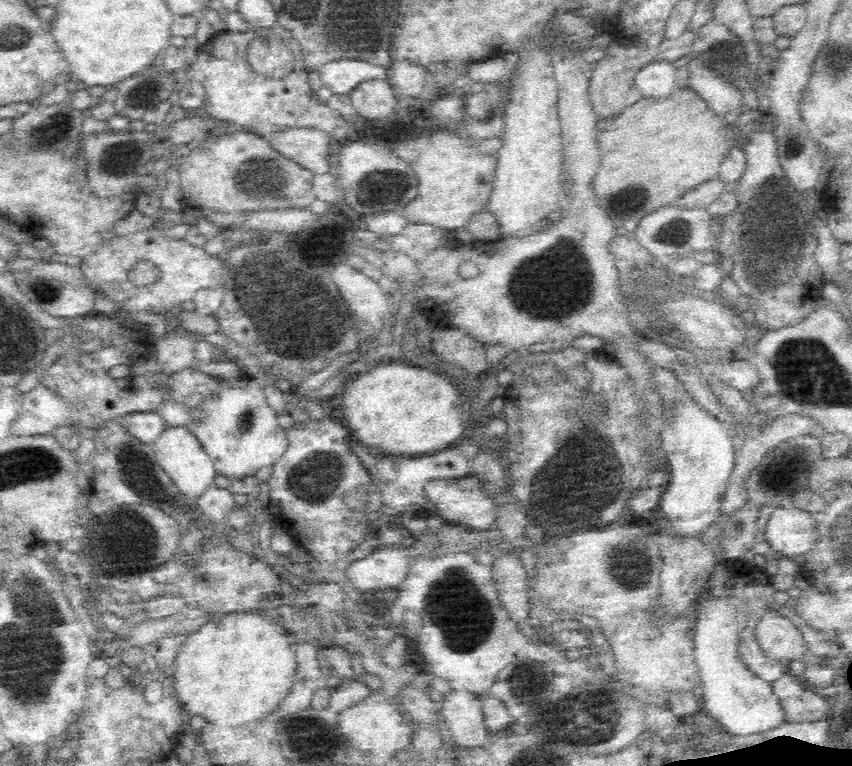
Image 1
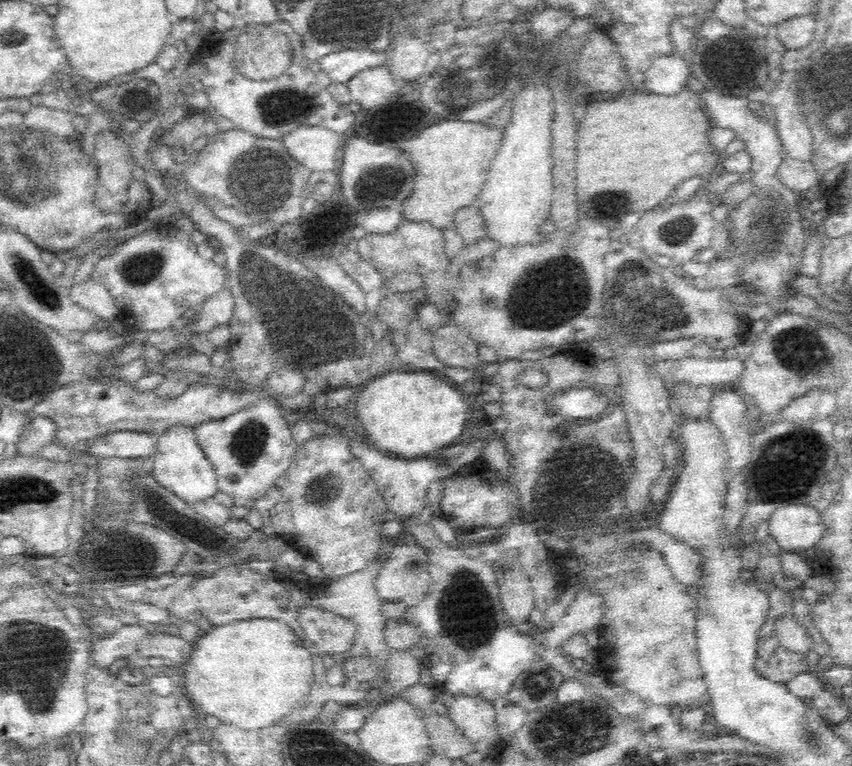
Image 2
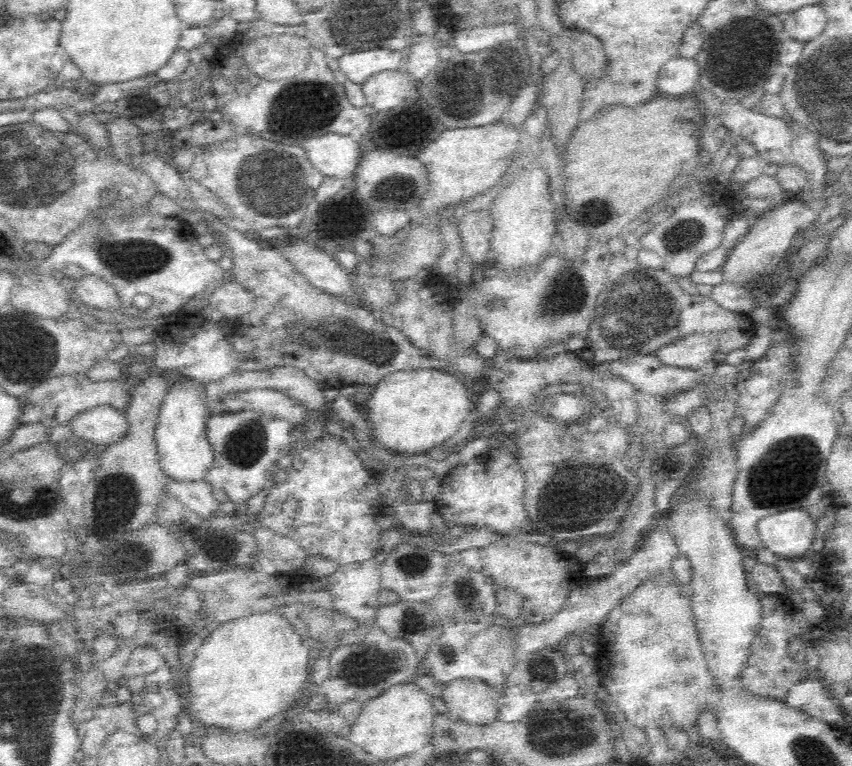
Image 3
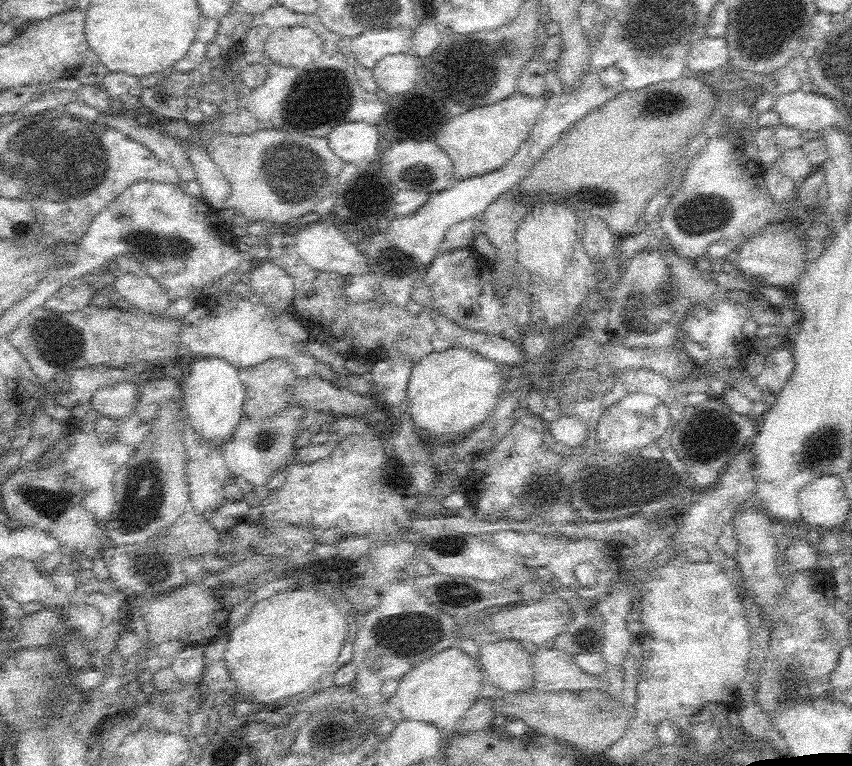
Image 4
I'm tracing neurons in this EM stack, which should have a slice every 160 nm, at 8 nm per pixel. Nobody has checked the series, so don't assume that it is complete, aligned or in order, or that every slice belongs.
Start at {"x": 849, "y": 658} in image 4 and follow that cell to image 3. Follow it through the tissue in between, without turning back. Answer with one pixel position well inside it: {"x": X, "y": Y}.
{"x": 810, "y": 697}

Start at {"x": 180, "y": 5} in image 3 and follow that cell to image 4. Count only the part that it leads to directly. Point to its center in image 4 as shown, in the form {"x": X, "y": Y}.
{"x": 215, "y": 1}

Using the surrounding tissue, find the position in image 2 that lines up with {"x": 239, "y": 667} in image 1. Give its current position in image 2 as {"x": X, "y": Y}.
{"x": 247, "y": 674}

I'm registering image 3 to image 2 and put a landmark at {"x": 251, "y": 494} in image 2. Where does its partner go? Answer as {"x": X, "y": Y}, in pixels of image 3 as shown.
{"x": 249, "y": 483}

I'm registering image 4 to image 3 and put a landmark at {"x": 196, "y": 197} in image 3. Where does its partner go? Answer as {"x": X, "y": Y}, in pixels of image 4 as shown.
{"x": 219, "y": 185}

